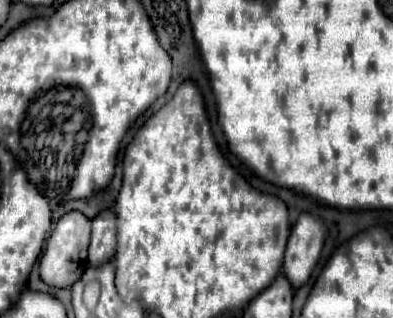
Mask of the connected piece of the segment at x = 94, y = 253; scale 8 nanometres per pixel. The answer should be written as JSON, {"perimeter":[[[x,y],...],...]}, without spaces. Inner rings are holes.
{"perimeter":[[[108,208],[92,218],[92,242],[88,250],[88,264],[102,264],[114,258],[116,252],[116,216]]]}

